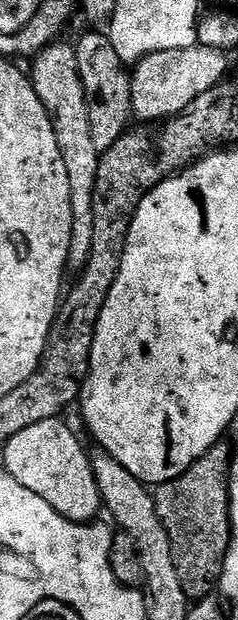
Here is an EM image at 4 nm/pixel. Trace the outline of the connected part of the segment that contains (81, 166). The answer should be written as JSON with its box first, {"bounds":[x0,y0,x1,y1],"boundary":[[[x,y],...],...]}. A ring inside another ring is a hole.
{"bounds":[32,39,100,271],"boundary":[[[59,39],[55,41],[53,45],[47,45],[41,53],[33,58],[34,73],[32,72],[32,80],[36,95],[40,95],[40,103],[44,103],[44,107],[52,119],[52,127],[56,131],[56,143],[60,147],[60,155],[64,159],[64,168],[68,170],[68,191],[70,192],[70,198],[72,199],[72,243],[70,244],[70,260],[68,265],[71,270],[80,271],[88,263],[90,252],[92,251],[92,219],[94,218],[92,215],[92,199],[94,198],[94,192],[96,191],[96,171],[98,170],[100,150],[96,147],[96,143],[92,143],[92,123],[88,123],[88,103],[84,99],[84,83],[80,83],[80,71],[76,67],[76,51],[74,50],[74,45],[70,43],[65,45],[64,42],[65,40]]]}

